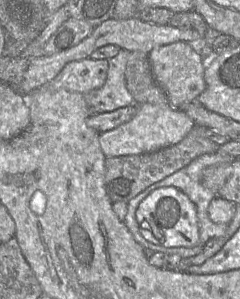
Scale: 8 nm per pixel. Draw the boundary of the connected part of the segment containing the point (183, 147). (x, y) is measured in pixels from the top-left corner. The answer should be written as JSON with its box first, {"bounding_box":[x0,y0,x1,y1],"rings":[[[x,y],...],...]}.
{"bounding_box":[105,125,219,204],"rings":[[[195,125],[181,142],[154,153],[106,158],[105,185],[110,200],[113,203],[126,202],[128,204],[149,186],[181,170],[199,156],[216,153],[219,146],[204,137],[206,129],[209,128]]]}

